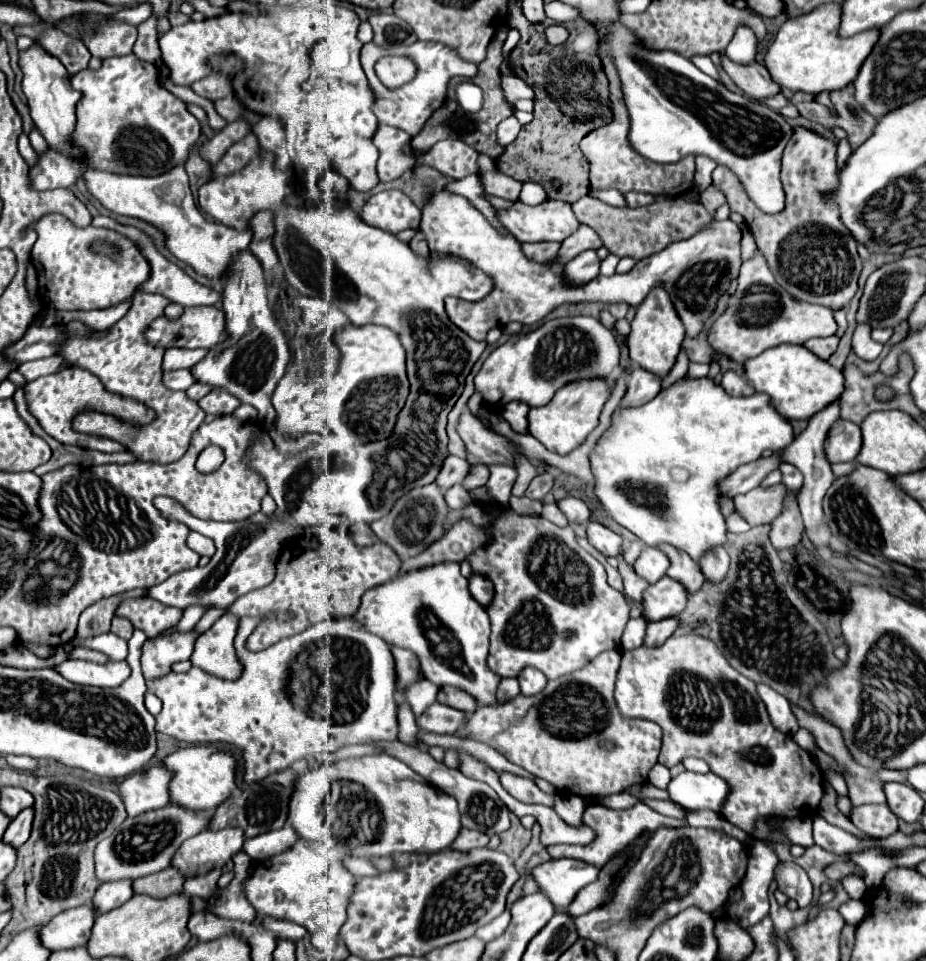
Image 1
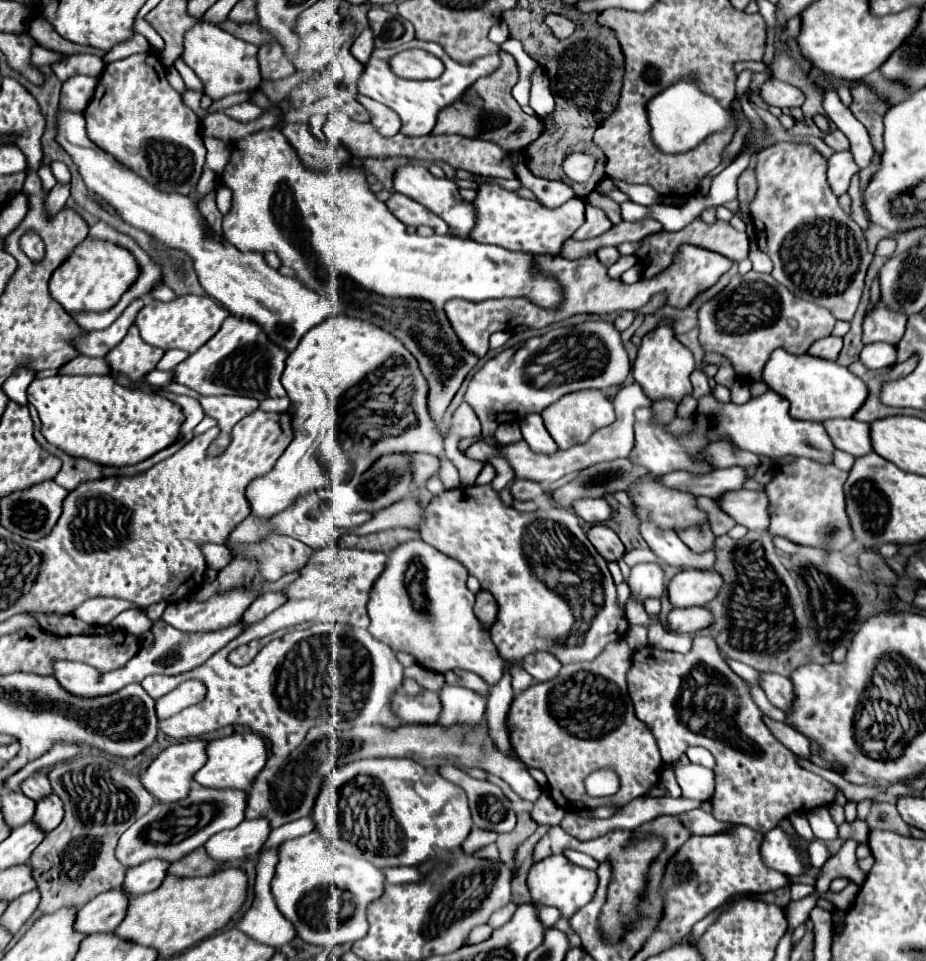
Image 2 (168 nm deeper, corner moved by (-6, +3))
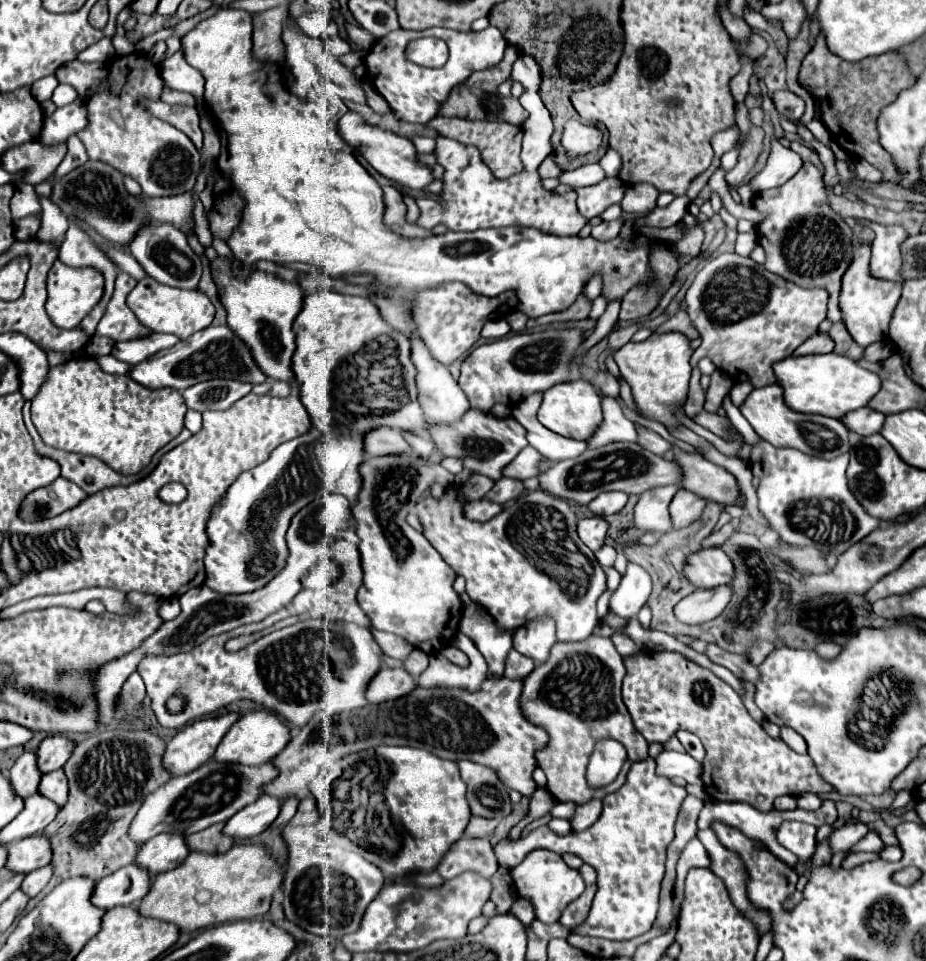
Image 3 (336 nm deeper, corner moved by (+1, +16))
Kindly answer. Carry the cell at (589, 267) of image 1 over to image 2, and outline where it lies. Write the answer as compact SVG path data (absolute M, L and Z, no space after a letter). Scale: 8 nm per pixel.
M600 247L600 249L596 251L596 255L600 257L600 261L602 261L606 267L610 267L612 263L616 263L618 257L620 257L620 253L618 253L616 247Z

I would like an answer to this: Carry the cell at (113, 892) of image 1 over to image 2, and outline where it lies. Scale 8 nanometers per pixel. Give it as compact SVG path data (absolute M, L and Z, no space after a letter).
M144 861L144 865L132 867L126 873L124 891L128 891L128 895L132 897L154 891L162 885L166 875L168 875L168 861Z

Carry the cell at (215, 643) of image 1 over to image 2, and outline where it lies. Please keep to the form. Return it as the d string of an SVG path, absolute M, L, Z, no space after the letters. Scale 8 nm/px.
M284 589L272 591L272 593L264 593L260 599L256 599L256 601L250 605L250 609L244 613L242 621L248 623L248 625L254 625L254 623L258 623L260 619L264 619L268 613L272 613L274 609L278 609L280 605L284 605L286 601L288 601L288 597L286 597Z

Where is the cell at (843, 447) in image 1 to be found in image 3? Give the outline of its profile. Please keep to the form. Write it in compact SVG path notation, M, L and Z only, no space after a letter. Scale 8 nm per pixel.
M857 408L853 412L847 412L839 422L849 432L855 432L859 436L871 436L881 430L883 420L885 420L885 414L881 412L875 412L871 408Z

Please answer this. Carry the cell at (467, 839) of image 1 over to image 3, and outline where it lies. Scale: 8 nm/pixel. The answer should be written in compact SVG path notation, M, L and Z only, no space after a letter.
M473 816L469 826L465 828L465 836L473 836L473 838L489 838L493 834L493 830L497 828L497 820L489 820L489 818L479 818Z

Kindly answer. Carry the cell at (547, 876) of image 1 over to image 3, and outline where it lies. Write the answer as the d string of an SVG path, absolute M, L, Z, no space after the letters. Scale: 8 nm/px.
M533 850L531 854L527 854L527 858L519 866L511 868L511 876L515 882L517 896L529 898L535 906L537 920L545 924L557 922L565 906L573 902L575 898L579 898L581 892L585 890L585 880L581 872L567 866L565 860L557 852L551 852L551 850Z

